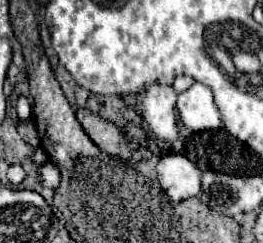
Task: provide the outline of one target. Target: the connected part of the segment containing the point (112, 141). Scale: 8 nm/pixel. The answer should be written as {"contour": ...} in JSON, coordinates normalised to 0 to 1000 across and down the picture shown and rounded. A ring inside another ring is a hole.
{"contour":[[[289,453],[289,486],[312,510],[319,543],[342,560],[342,576],[403,634],[479,658],[502,617],[479,601],[479,560],[449,543],[456,527],[411,494],[388,494],[380,477],[335,461],[335,453]],[[456,551],[456,568],[449,568]]]}

